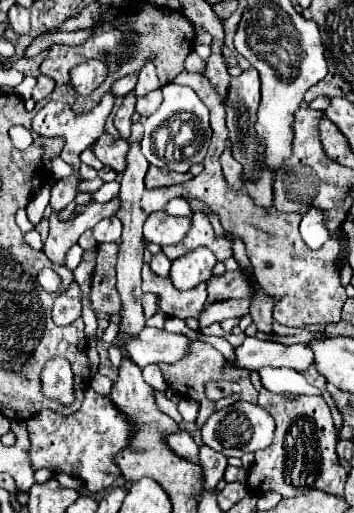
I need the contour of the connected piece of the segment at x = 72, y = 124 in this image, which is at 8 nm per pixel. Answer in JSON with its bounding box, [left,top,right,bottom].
[32,90,116,172]

